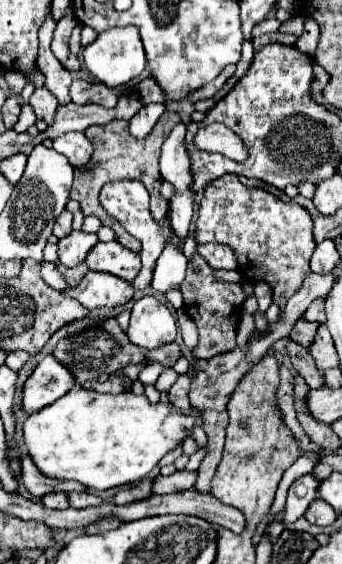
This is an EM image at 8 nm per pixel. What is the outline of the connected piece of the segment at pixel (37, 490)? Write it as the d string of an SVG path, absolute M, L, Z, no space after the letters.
M28 455L20 457L20 469L22 469L20 481L34 497L42 497L42 495L52 493L52 491L64 491L64 493L84 491L82 485L78 485L76 481L54 481L50 477L42 477L42 473L38 473L36 465L30 461Z

